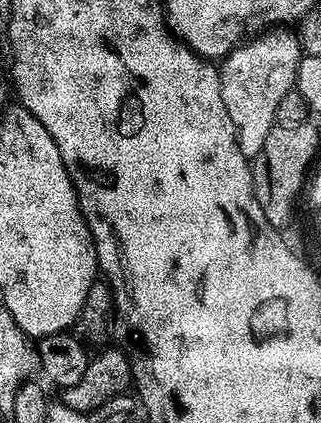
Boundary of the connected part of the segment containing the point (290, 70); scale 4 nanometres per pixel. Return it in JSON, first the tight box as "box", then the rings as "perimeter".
{"box":[220,28,303,160],"perimeter":[[[267,28],[239,41],[233,52],[221,59],[220,88],[224,108],[228,108],[228,116],[232,116],[240,152],[244,152],[247,160],[257,159],[260,148],[264,148],[268,132],[278,122],[281,98],[295,89],[303,56],[302,43],[293,29]]]}

